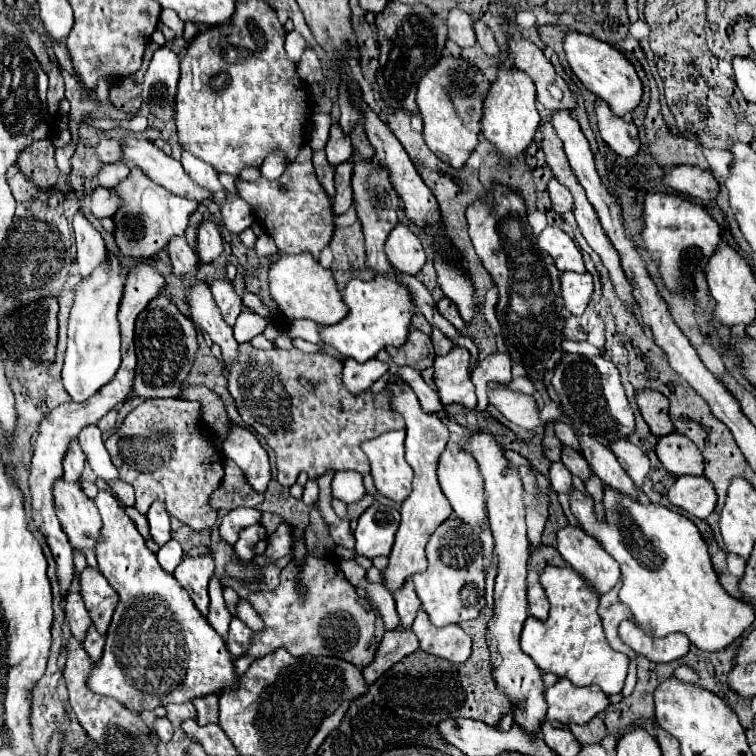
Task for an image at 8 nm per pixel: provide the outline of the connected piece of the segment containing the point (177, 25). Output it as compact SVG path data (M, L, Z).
M163 9L163 13L161 13L161 23L167 25L169 29L173 29L175 37L181 37L181 35L183 35L183 27L185 27L185 23L179 19L179 15L177 15L175 11L171 11L171 9Z

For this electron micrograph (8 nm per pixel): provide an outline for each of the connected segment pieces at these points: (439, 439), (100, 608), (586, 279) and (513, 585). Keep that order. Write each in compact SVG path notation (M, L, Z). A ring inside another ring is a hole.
M387 385L387 389L391 391L391 407L397 413L401 413L405 419L405 429L407 429L405 459L411 465L411 469L415 471L413 491L401 505L401 525L399 525L397 535L395 535L395 545L393 545L391 555L389 555L389 565L381 573L383 585L389 591L397 591L399 587L403 587L403 583L411 575L427 569L425 545L427 545L429 537L433 535L433 531L451 515L453 509L447 503L447 497L443 495L439 481L437 481L437 461L439 461L439 455L445 449L447 441L449 441L447 427L441 423L441 419L437 415L431 415L431 413L421 409L419 399L409 385L403 385L403 387Z
M85 567L79 573L79 593L91 615L93 625L101 635L105 635L113 611L117 607L117 591L107 583L103 573L93 567Z
M563 273L561 275L561 293L567 311L581 315L587 309L587 303L593 293L591 273Z
M471 433L465 449L479 463L479 471L485 479L487 495L487 517L495 537L497 553L497 583L495 583L495 613L487 623L487 647L491 653L493 679L501 693L505 693L513 707L513 721L527 733L537 733L545 713L545 687L539 667L529 655L521 651L519 637L523 623L527 619L527 561L529 561L529 541L525 527L525 505L523 505L523 485L515 467L511 467L503 455L503 447L487 433Z

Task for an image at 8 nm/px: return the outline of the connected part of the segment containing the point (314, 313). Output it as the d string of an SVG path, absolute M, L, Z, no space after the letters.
M311 253L279 255L269 271L269 289L271 297L277 301L289 321L311 319L319 325L335 325L347 315L347 305L343 303L343 297L335 285L333 273L321 267L321 263L315 261Z

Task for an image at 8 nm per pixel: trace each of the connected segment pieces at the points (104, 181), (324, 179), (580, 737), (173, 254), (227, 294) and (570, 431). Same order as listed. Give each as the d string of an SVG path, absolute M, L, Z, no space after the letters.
M119 161L119 163L111 163L111 165L103 165L103 169L99 171L99 185L113 189L117 187L125 177L129 175L129 167Z
M317 151L317 153L313 153L313 167L315 167L317 179L319 179L319 183L323 185L325 193L329 195L329 199L333 199L333 197L335 197L335 187L333 187L333 175L335 175L335 169L327 163L327 159L325 159L325 151Z
M593 717L587 725L575 725L575 723L571 723L571 725L569 725L569 729L573 731L575 739L577 739L581 745L599 743L599 741L607 735L605 723L603 723L599 717Z
M185 237L171 239L171 243L167 245L167 251L169 251L169 257L171 257L175 273L181 275L181 277L187 277L189 271L195 269L197 261L199 261L197 253L193 251L193 247L189 247Z
M215 279L211 283L211 293L213 293L213 299L215 299L223 319L227 321L227 325L233 327L237 315L243 311L243 303L241 303L241 297L235 293L231 281Z
M557 421L557 423L555 423L555 433L557 433L557 437L563 441L563 445L569 445L569 447L573 447L575 451L581 453L581 445L579 445L579 439L577 439L577 433L575 433L573 425L563 423L563 421Z

